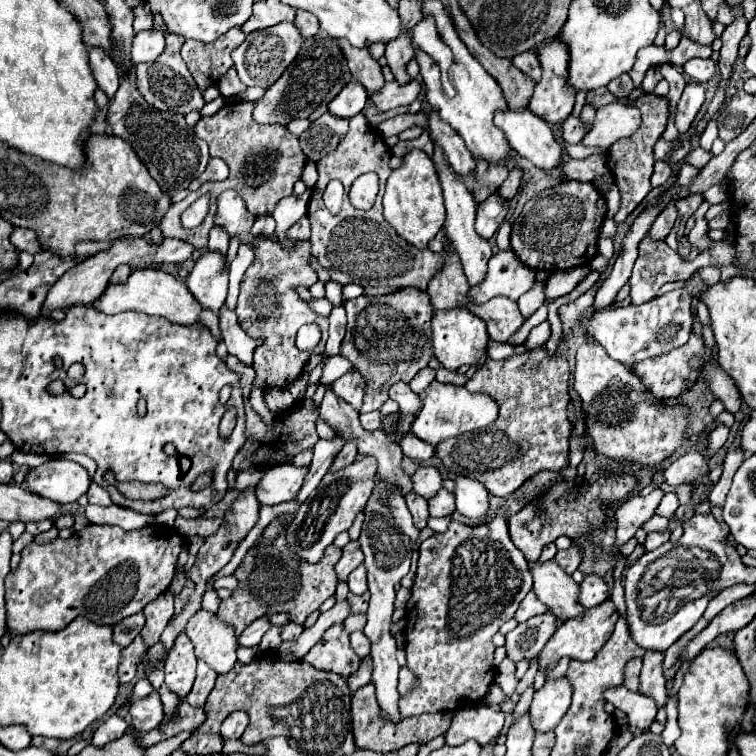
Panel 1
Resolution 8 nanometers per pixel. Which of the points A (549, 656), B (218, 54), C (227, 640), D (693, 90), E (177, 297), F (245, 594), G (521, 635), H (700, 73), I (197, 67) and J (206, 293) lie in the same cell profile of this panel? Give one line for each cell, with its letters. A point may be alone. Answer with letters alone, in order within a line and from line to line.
A
B I
C
D
E
F
G
H
J

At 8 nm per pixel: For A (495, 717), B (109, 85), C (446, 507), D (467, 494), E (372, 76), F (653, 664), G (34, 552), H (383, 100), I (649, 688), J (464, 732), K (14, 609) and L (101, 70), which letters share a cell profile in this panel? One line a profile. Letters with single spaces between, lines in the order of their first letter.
A J
B L
C
D
E
F I
G K
H

